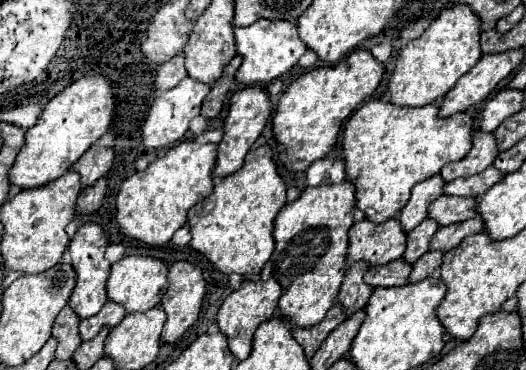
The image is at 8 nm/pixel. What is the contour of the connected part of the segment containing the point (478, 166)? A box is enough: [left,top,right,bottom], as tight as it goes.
[440,132,500,182]

